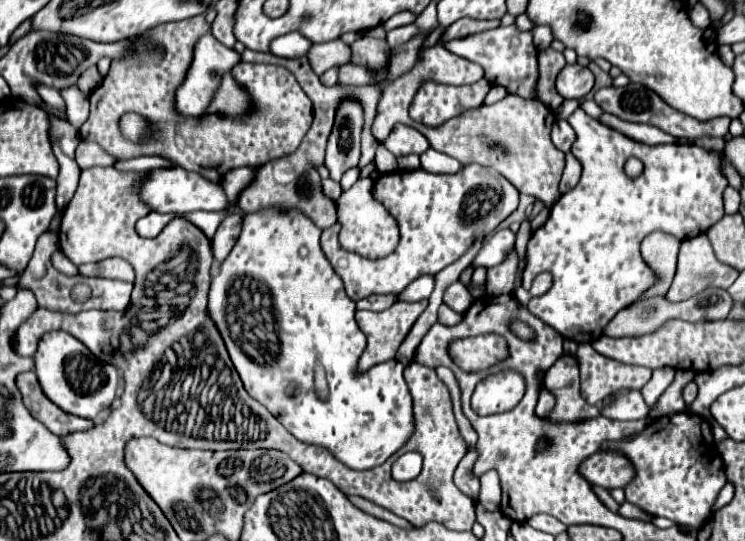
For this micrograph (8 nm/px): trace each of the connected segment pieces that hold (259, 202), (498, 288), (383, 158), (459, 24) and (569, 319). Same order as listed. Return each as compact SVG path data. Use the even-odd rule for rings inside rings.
M245 50L243 52L243 62L269 62L269 64L277 64L277 66L283 66L287 68L299 82L299 86L305 90L305 94L311 98L313 102L314 120L309 128L309 132L305 134L303 142L299 144L299 148L289 154L289 156L283 156L283 158L277 158L277 160L271 160L267 162L265 166L259 168L255 180L241 192L239 196L239 208L247 214L253 214L253 212L259 212L259 210L267 210L267 208L275 208L275 210L301 210L305 216L309 216L321 230L323 228L329 228L331 224L337 222L337 204L335 200L327 198L327 194L323 192L321 188L321 176L317 172L317 166L323 166L325 160L325 144L327 144L327 136L331 132L331 126L333 126L333 118L335 118L335 108L339 104L339 100L343 100L345 96L355 96L359 98L365 106L365 142L377 142L375 136L371 136L371 124L375 120L375 112L377 112L377 102L379 98L373 96L373 86L323 86L319 82L319 76L311 70L307 58L277 58L277 56L271 56L269 52L255 52L255 50Z
M513 252L503 264L487 270L487 292L491 296L509 294L513 290L515 270L517 270L517 254Z
M379 146L379 148L377 148L375 164L377 164L377 170L379 170L381 174L391 172L391 170L393 170L393 172L397 170L397 158L391 156L391 152L389 152L385 146Z
M461 18L461 20L455 20L455 24L447 26L443 36L439 38L437 44L447 44L447 40L455 40L459 36L469 36L469 34L475 34L475 32L481 32L481 30L489 30L489 28L497 28L499 22L497 20L471 20L471 18Z
M581 106L569 116L569 124L571 124L571 128L573 128L575 134L577 134L577 140L575 140L573 146L571 146L571 154L575 154L575 158L581 162L583 174L581 174L579 184L577 184L573 190L561 194L561 198L559 198L559 200L555 202L555 206L551 208L551 214L549 214L547 222L545 222L541 228L537 228L537 230L533 232L533 236L531 236L531 240L529 240L529 246L527 246L525 290L531 288L535 276L539 276L541 272L549 272L549 274L553 276L553 286L551 286L543 296L531 298L531 302L529 302L529 312L535 314L537 318L541 318L547 326L551 326L551 328L555 328L557 332L561 332L561 336L565 336L565 338L575 340L575 342L581 344L581 342L583 342L583 334L587 334L587 336L591 336L591 338L599 338L599 336L603 334L603 328L607 326L607 322L609 322L621 308L625 308L627 304L631 304L633 300L637 300L643 292L647 292L647 288L651 288L651 284L655 284L655 274L651 272L651 268L647 268L647 264L645 264L645 260L641 258L641 252L639 252L641 240L643 240L645 236L649 236L651 232L655 232L655 230L667 232L667 234L671 234L671 236L675 236L675 238L693 238L693 236L697 236L697 234L703 234L709 226L713 226L715 222L719 222L719 220L723 218L723 214L725 214L725 210L723 210L723 188L727 188L729 184L727 184L727 178L725 178L725 174L723 174L723 170L721 170L721 166L723 166L723 154L721 154L721 152L705 150L705 148L695 146L695 144L693 144L693 146L687 146L687 144L657 144L657 146L641 144L641 142L637 142L637 140L633 140L633 138L629 138L629 136L625 136L625 134L621 134L621 132L617 132L617 130L605 126L605 124L601 124L599 120L589 118ZM629 156L637 156L637 158L645 164L643 174L641 174L639 178L635 178L635 180L629 178L629 176L625 176L625 172L623 172L623 164L625 164L625 160L627 160Z

